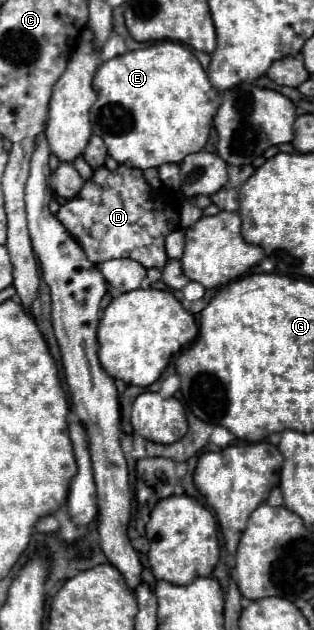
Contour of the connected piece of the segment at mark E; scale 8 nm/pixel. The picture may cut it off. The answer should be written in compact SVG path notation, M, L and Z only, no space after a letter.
M155 42L147 48L127 52L103 62L95 74L93 86L97 90L97 102L91 106L93 134L101 136L109 154L131 168L159 168L161 164L179 164L183 156L201 152L211 132L211 120L221 104L217 90L211 86L205 70L193 52L179 42Z

